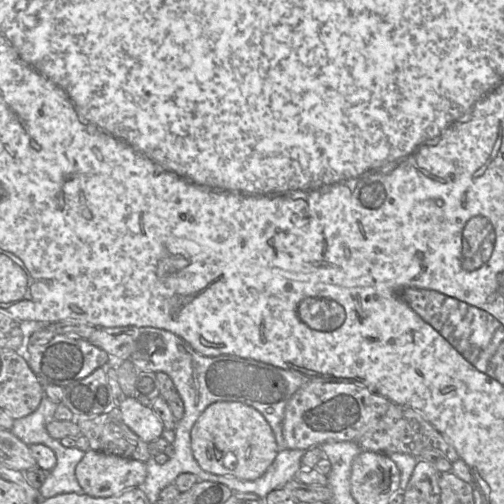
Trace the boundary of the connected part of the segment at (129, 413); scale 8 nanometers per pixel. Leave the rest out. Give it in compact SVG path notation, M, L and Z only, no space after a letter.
M124 397L118 406L125 424L144 442L150 443L161 437L164 426L151 407L133 397Z

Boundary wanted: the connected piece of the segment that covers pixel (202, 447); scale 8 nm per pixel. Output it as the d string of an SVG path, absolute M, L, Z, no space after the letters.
M236 401L215 402L202 412L191 430L191 449L204 471L242 480L260 478L279 452L273 430L264 416L255 408Z

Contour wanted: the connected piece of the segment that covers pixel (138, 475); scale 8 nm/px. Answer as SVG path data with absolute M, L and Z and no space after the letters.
M87 450L75 469L83 493L112 497L127 488L139 487L146 479L146 464L139 460Z

